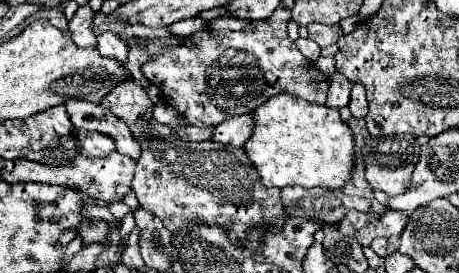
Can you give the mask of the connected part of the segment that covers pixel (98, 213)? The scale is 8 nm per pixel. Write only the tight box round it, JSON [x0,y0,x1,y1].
[81,204,121,228]

